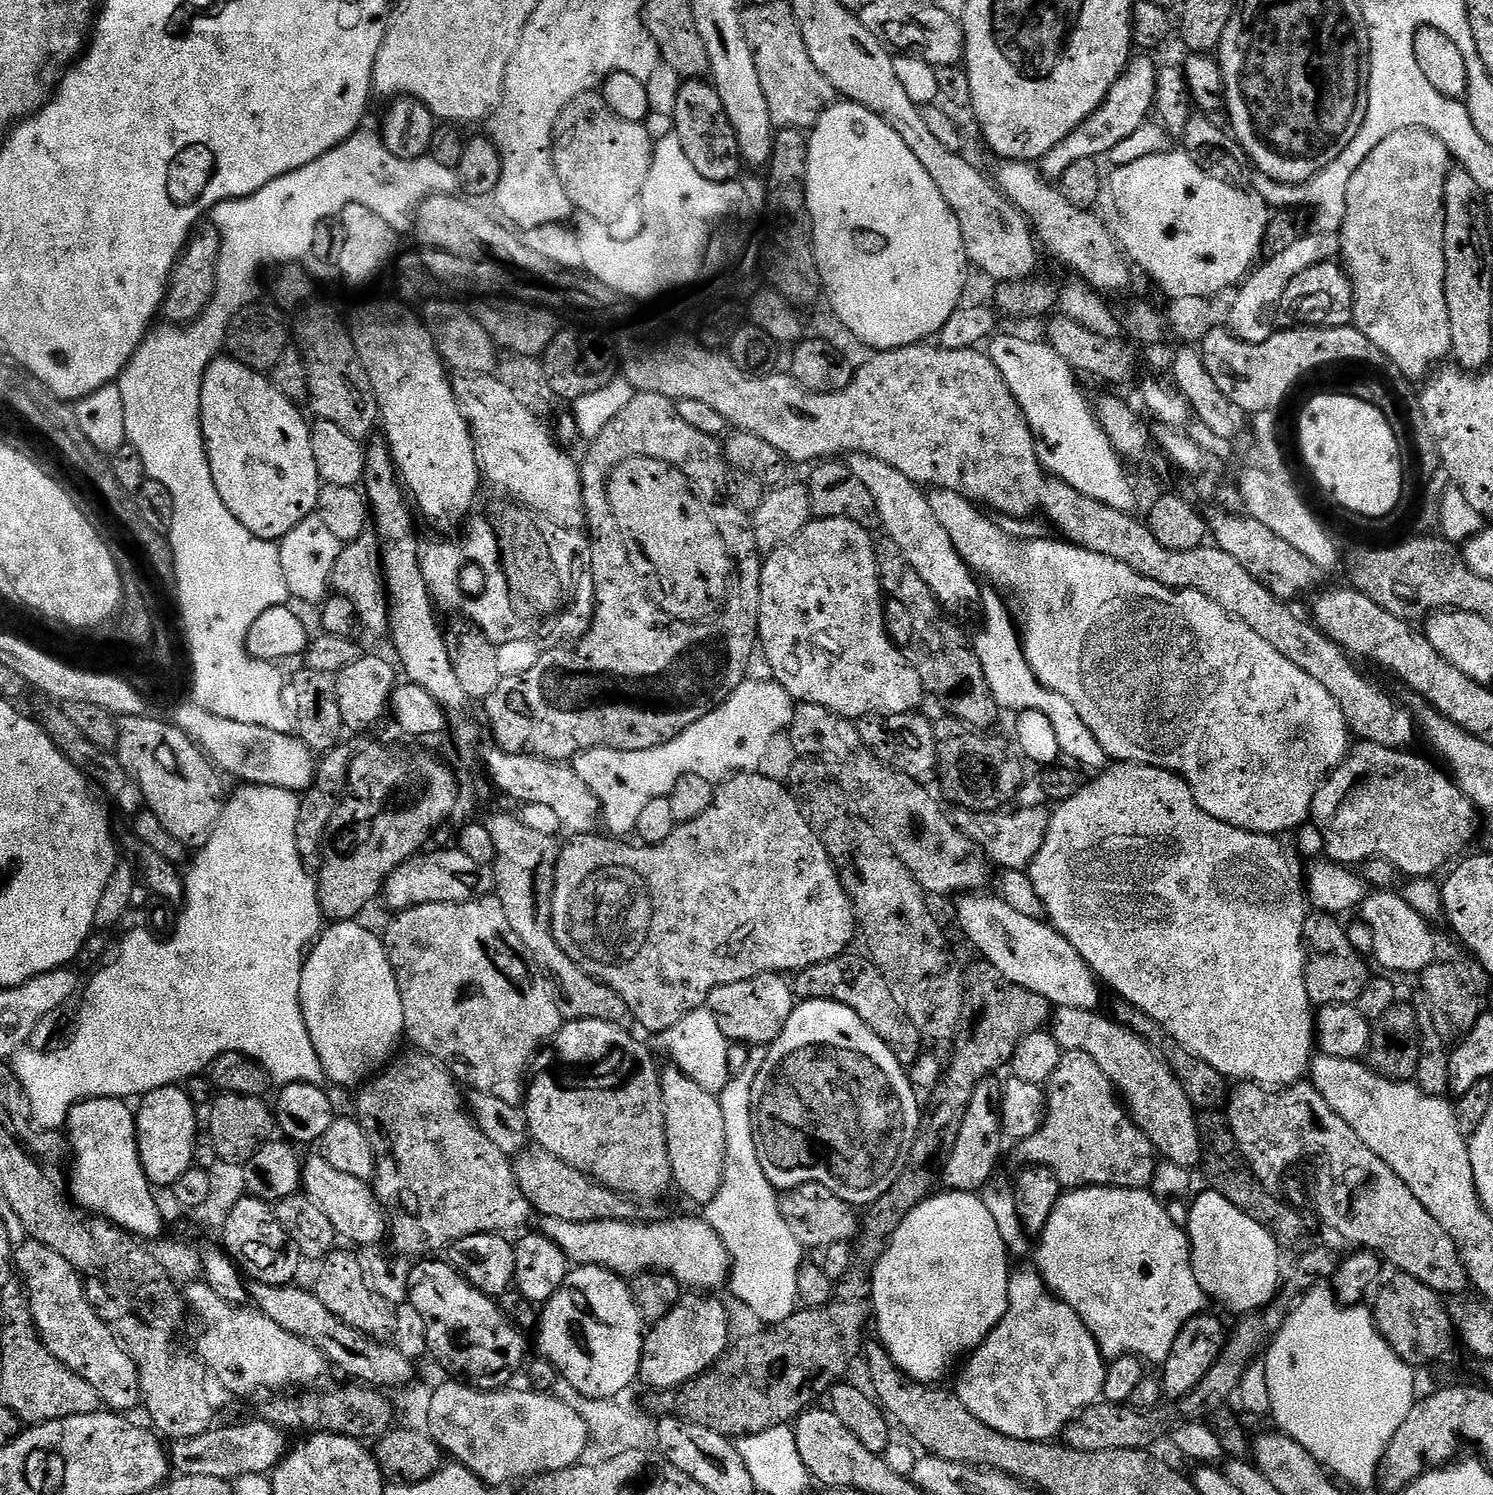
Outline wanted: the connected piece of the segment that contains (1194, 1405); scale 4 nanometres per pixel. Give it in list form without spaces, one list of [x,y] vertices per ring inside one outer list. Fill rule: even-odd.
[[[1272,1302],[1259,1311],[1248,1313],[1241,1319],[1236,1329],[1231,1329],[1230,1335],[1225,1339],[1224,1348],[1218,1354],[1214,1366],[1194,1386],[1190,1394],[1181,1396],[1178,1401],[1180,1412],[1176,1406],[1161,1406],[1151,1410],[1141,1410],[1123,1404],[1109,1404],[1097,1402],[1085,1408],[1075,1420],[1069,1422],[1068,1427],[1062,1433],[1065,1445],[1079,1452],[1097,1452],[1098,1450],[1148,1450],[1153,1447],[1155,1440],[1164,1436],[1164,1431],[1179,1425],[1181,1421],[1207,1421],[1209,1415],[1229,1403],[1228,1399],[1235,1397],[1240,1390],[1242,1374],[1250,1365],[1261,1359],[1262,1353],[1267,1349],[1269,1343],[1280,1332],[1280,1327],[1286,1319],[1286,1308]]]

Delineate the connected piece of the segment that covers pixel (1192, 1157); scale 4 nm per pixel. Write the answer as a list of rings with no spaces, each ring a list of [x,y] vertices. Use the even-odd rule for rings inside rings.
[[[1056,1008],[1050,1017],[1050,1031],[1052,1037],[1060,1044],[1064,1050],[1082,1050],[1102,1066],[1102,1074],[1110,1078],[1110,1082],[1115,1086],[1117,1093],[1122,1097],[1122,1103],[1128,1110],[1132,1121],[1138,1128],[1150,1138],[1150,1142],[1156,1147],[1157,1153],[1165,1161],[1177,1163],[1178,1166],[1189,1170],[1195,1169],[1195,1164],[1202,1160],[1204,1156],[1204,1146],[1200,1142],[1200,1121],[1198,1119],[1198,1109],[1186,1094],[1182,1082],[1170,1070],[1170,1066],[1164,1063],[1159,1052],[1152,1048],[1138,1034],[1134,1034],[1123,1024],[1115,1023],[1111,1015],[1097,1010],[1078,1010],[1077,1008]]]

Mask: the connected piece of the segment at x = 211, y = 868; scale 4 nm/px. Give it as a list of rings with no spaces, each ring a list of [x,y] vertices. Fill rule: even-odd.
[[[245,783],[238,788],[240,789],[233,796],[231,793],[230,799],[225,803],[224,811],[220,813],[216,828],[212,831],[212,837],[204,843],[203,848],[195,853],[196,861],[194,861],[194,856],[191,861],[192,869],[184,876],[184,903],[179,909],[176,928],[170,938],[157,938],[144,926],[141,926],[137,932],[130,933],[121,942],[120,953],[117,954],[116,961],[113,964],[105,963],[95,973],[97,976],[89,982],[88,989],[86,989],[87,984],[83,989],[83,992],[85,991],[84,1005],[79,1005],[76,1033],[71,1042],[56,1052],[35,1052],[33,1048],[25,1046],[10,1057],[12,1072],[18,1078],[24,1097],[32,1107],[31,1119],[41,1129],[63,1129],[68,1122],[68,1111],[84,1100],[97,1100],[98,1098],[119,1100],[129,1098],[128,1096],[140,1098],[146,1092],[153,1092],[171,1084],[179,1085],[181,1082],[187,1082],[192,1076],[201,1075],[211,1068],[218,1057],[227,1052],[237,1052],[243,1056],[249,1056],[251,1060],[257,1060],[268,1072],[269,1081],[276,1086],[323,1085],[325,1083],[326,1077],[322,1070],[322,1062],[314,1050],[314,1042],[310,1042],[310,1034],[306,1030],[306,1022],[300,1005],[300,983],[306,953],[322,931],[317,877],[303,865],[298,848],[295,846],[295,831],[301,797],[290,790],[270,786]]]

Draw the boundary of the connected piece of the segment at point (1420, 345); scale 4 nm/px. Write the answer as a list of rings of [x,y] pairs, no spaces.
[[[1406,129],[1382,138],[1370,150],[1370,158],[1354,170],[1350,186],[1346,186],[1346,218],[1338,235],[1342,264],[1352,282],[1354,327],[1366,334],[1385,361],[1408,380],[1423,381],[1437,365],[1449,359],[1452,350],[1444,253],[1444,191],[1449,171],[1448,148],[1433,132]]]

